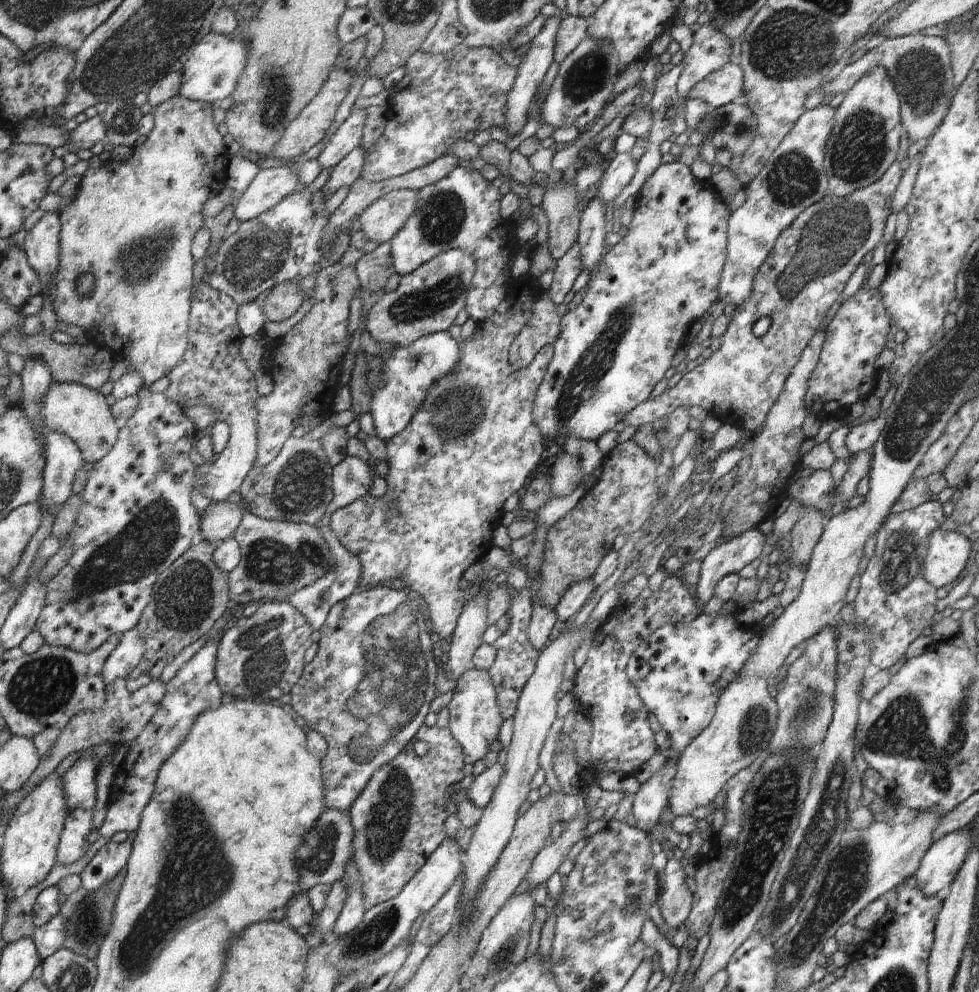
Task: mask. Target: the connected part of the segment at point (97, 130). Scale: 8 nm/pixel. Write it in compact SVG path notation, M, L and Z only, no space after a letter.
M97 115L94 118L86 120L83 124L80 124L78 128L69 132L69 141L62 148L56 148L53 150L53 157L62 159L70 148L73 148L75 152L77 149L91 149L99 142L106 141L106 128L104 128L104 122L102 118Z

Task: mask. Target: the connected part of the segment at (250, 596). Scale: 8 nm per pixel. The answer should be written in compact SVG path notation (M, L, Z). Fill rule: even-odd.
M246 512L233 538L238 542L242 556L240 564L227 574L228 596L241 607L276 596L292 596L308 584L314 584L334 566L334 558L322 534L305 523L267 520Z

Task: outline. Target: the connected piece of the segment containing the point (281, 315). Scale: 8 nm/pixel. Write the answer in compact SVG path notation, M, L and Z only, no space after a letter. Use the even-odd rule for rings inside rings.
M296 281L276 284L264 300L262 311L268 322L281 322L296 314L304 300L304 293Z

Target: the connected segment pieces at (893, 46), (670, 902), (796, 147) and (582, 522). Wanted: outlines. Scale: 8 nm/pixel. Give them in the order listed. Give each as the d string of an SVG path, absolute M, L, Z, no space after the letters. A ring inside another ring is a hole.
M919 33L896 38L886 38L880 46L863 54L854 64L848 64L836 78L824 81L811 94L822 90L824 96L837 96L846 93L868 70L882 66L893 81L896 94L900 98L902 126L908 133L911 143L919 143L934 133L942 123L950 107L954 79L951 68L951 49L949 43L940 37L925 36Z
M672 857L659 874L660 896L657 902L662 918L672 933L684 924L693 908L693 894L687 886L686 878L684 870L679 868L677 860Z
M818 105L805 111L792 131L782 140L779 148L752 182L745 186L744 204L731 212L728 218L727 258L721 273L718 302L735 306L748 300L754 276L772 250L780 234L810 206L828 195L827 176L823 168L824 148L834 124L835 108Z
M632 439L618 443L605 456L597 484L571 512L548 530L544 544L544 564L539 575L540 590L536 596L540 604L555 610L564 592L572 584L594 577L602 558L611 552L618 536L637 536L660 515L663 488L656 486L657 466L654 456L644 452Z

